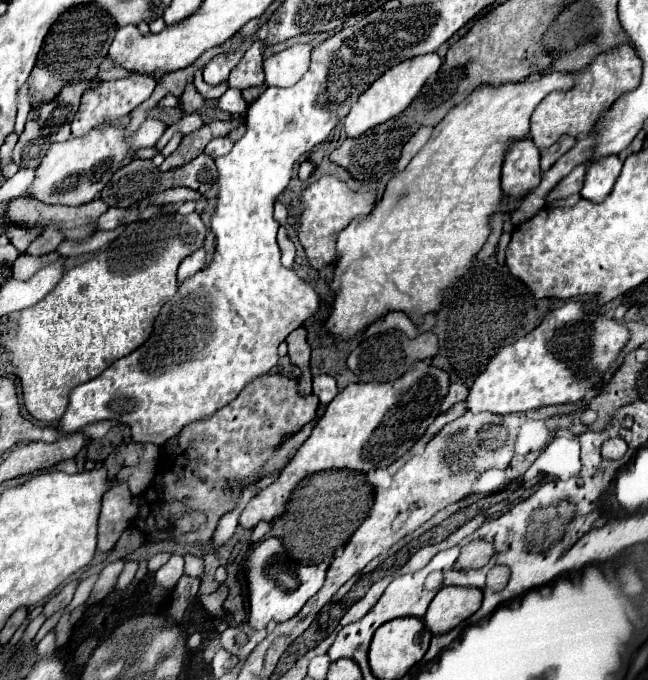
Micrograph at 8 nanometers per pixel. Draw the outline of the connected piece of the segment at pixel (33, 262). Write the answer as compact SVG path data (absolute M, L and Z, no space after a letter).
M24 254L14 262L12 268L14 268L14 278L26 282L26 280L30 280L34 276L34 272L38 272L38 258Z

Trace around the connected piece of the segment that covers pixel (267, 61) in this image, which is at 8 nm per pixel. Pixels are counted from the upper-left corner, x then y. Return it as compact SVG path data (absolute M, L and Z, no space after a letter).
M296 44L282 52L276 52L264 58L264 74L266 86L292 86L302 74L308 70L310 64L310 44Z

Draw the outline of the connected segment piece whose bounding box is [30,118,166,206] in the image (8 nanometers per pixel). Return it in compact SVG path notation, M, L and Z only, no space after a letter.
M146 118L136 132L128 132L126 128L106 124L90 130L80 138L70 138L66 142L52 144L42 164L38 166L38 174L30 188L30 196L36 196L44 204L64 204L64 206L80 206L92 202L110 182L114 172L122 166L122 160L126 156L134 158L138 150L152 148L164 132L166 124L162 120Z

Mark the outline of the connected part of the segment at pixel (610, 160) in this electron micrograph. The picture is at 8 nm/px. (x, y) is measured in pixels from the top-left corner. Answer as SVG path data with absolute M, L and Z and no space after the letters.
M608 156L604 160L598 160L596 164L590 164L580 196L592 202L602 202L614 188L620 170L622 162L618 160L618 156Z

